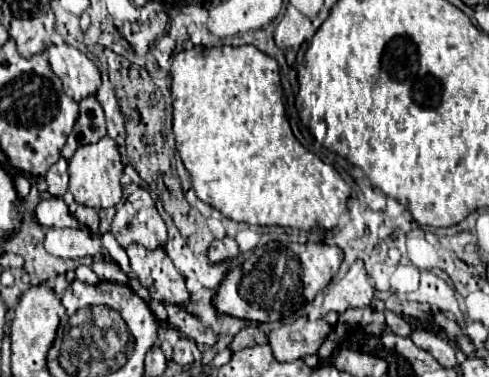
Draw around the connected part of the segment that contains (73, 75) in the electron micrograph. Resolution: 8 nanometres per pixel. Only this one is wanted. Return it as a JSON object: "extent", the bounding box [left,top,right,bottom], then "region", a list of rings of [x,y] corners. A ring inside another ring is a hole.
{"extent":[48,43,102,101],"region":[[[62,43],[48,47],[48,63],[62,79],[64,91],[74,101],[82,101],[84,97],[94,95],[102,83],[98,67],[72,45]]]}

